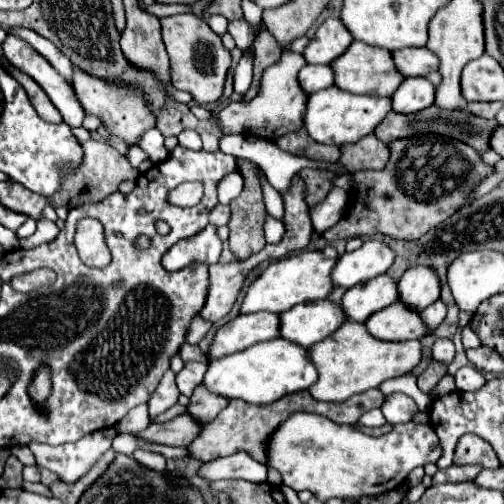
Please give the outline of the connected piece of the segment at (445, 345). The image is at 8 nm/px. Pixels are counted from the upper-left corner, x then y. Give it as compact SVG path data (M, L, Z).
M436 339L434 347L432 347L432 353L434 353L436 361L440 361L448 367L454 359L454 343L450 339Z

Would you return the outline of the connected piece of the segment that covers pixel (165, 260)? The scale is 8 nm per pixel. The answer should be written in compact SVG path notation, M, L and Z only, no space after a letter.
M208 225L204 231L200 231L200 235L176 243L162 257L162 265L166 271L178 271L188 263L196 263L196 261L204 261L212 265L218 263L220 253L222 253L222 241L216 233L216 227Z

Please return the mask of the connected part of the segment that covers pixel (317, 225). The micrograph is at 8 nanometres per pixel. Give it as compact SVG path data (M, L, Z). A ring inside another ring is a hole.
M332 187L330 193L314 207L310 207L310 219L312 227L318 235L322 235L326 229L334 227L334 223L340 221L340 215L344 213L344 207L348 203L348 193L344 189Z

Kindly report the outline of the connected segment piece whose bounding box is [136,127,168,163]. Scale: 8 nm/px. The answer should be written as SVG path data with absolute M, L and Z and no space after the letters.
M156 127L144 131L144 133L142 133L142 141L138 141L136 145L138 145L142 151L146 151L148 157L150 157L154 163L160 163L160 161L164 161L164 159L168 157L168 151L166 151L166 147L164 147L164 135L162 135Z

